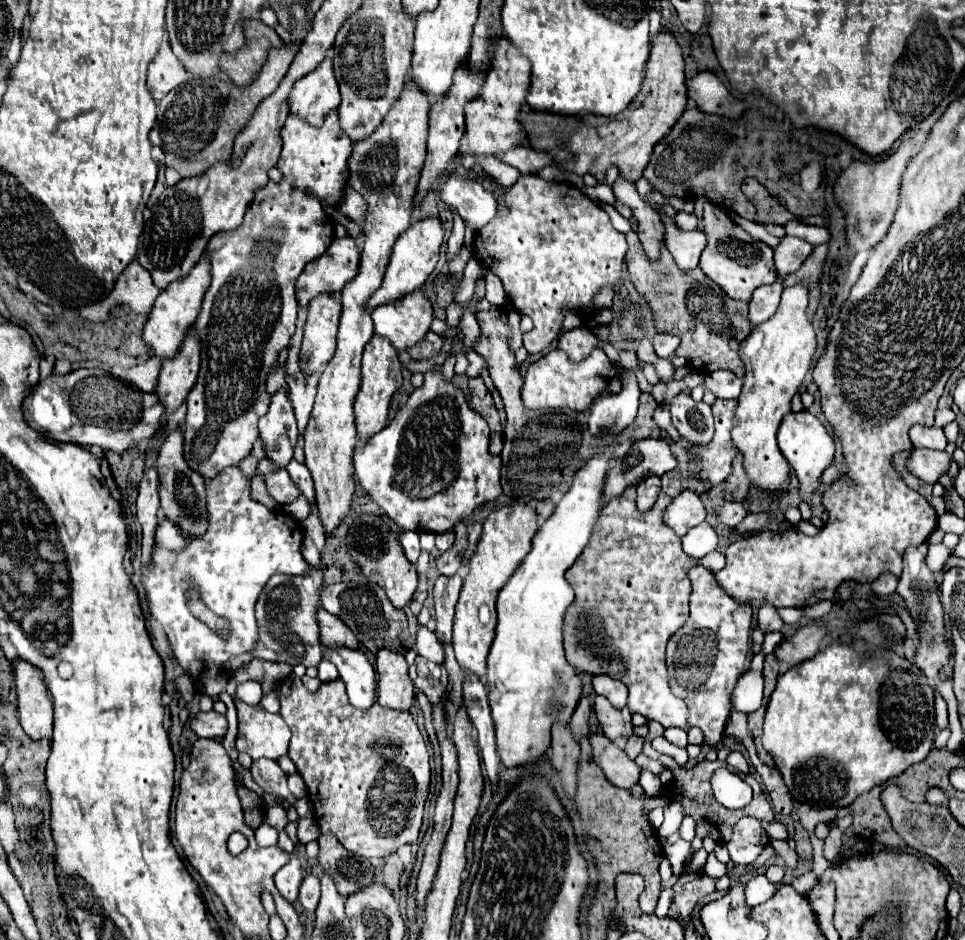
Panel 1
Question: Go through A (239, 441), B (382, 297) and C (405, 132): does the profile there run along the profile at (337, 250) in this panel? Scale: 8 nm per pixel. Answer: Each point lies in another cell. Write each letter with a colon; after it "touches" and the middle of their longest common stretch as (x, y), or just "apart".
A: touches (305, 266)
B: apart
C: touches (357, 269)

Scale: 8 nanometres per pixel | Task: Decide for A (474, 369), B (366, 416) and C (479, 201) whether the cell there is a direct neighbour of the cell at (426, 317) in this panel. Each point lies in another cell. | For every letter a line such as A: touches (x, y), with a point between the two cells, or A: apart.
A: apart
B: touches (388, 340)
C: apart

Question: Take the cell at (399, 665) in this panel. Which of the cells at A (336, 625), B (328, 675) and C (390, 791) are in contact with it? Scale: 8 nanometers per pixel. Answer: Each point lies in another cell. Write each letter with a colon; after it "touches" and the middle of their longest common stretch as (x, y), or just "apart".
A: apart
B: apart
C: touches (391, 707)

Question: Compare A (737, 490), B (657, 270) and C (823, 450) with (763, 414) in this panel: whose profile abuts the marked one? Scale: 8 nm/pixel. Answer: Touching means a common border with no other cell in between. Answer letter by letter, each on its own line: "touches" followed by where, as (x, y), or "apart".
A: touches (745, 468)
B: touches (739, 351)
C: touches (779, 446)

